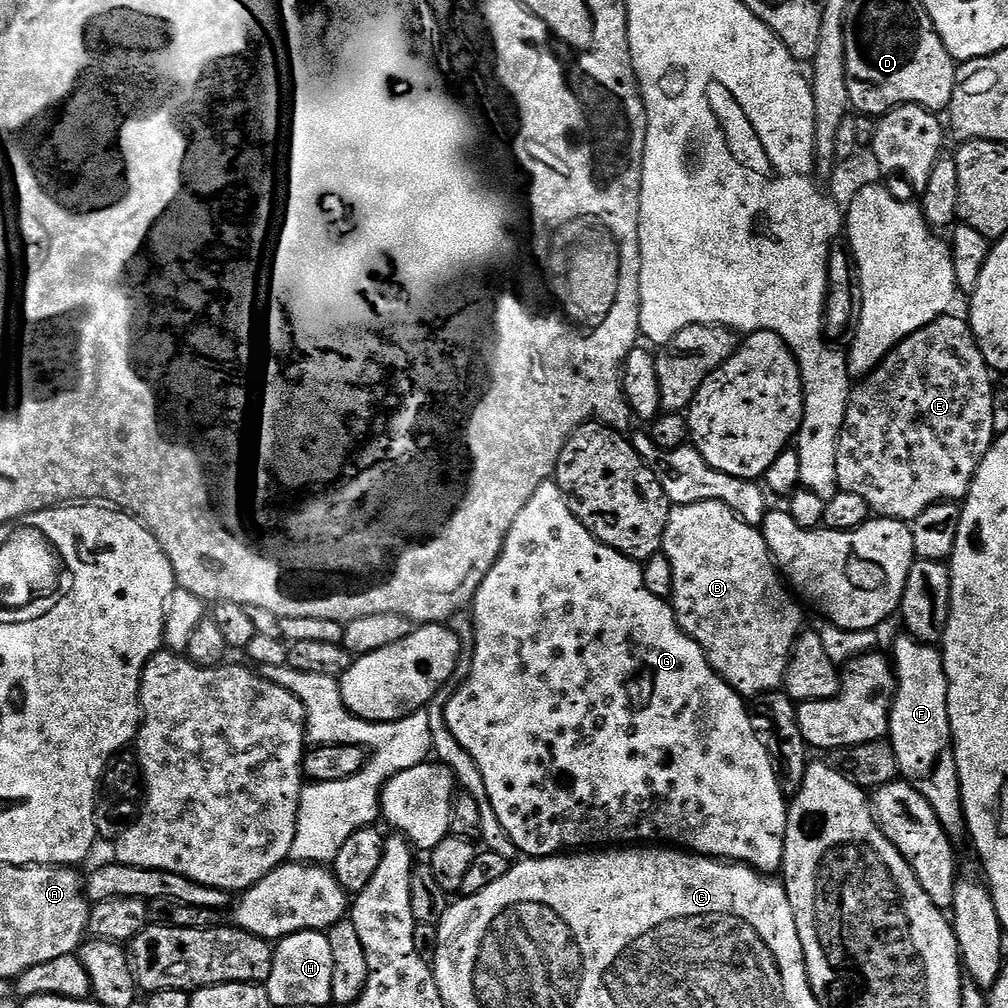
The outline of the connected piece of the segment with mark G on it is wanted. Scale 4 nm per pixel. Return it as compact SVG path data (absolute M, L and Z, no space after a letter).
M555 482L540 484L538 490L534 490L530 502L526 502L526 506L522 506L522 514L518 514L518 518L514 518L514 526L510 526L508 537L504 540L500 556L494 562L490 574L486 574L482 586L478 586L476 599L470 605L471 612L472 624L476 627L476 649L472 652L472 665L469 666L468 672L466 671L464 676L462 690L458 690L458 694L454 694L454 698L450 698L450 702L444 707L446 710L446 722L450 726L454 738L458 738L458 742L462 742L462 746L470 754L470 758L474 758L474 762L478 762L478 770L482 770L482 778L486 782L486 794L490 794L490 802L494 805L494 814L502 826L505 837L509 841L512 839L512 844L518 851L524 852L520 854L528 858L539 858L541 856L564 854L569 850L592 850L597 846L636 846L641 842L663 842L668 846L679 846L681 849L693 854L747 864L748 867L755 868L756 871L765 874L776 874L781 871L784 863L784 835L786 834L786 822L788 821L789 801L786 799L784 791L780 789L780 783L776 777L778 768L774 763L773 753L770 751L769 745L762 739L758 728L758 733L756 733L756 728L752 725L754 716L750 711L749 705L748 708L744 705L747 704L745 697L736 693L712 669L706 654L698 646L698 642L691 640L680 629L676 621L676 611L673 610L671 603L665 597L650 594L650 590L644 581L643 567L637 561L630 559L628 556L623 556L621 552L611 548L609 544L601 542L597 536L593 536L591 530L573 514L572 504L568 497L564 495L564 491Z

